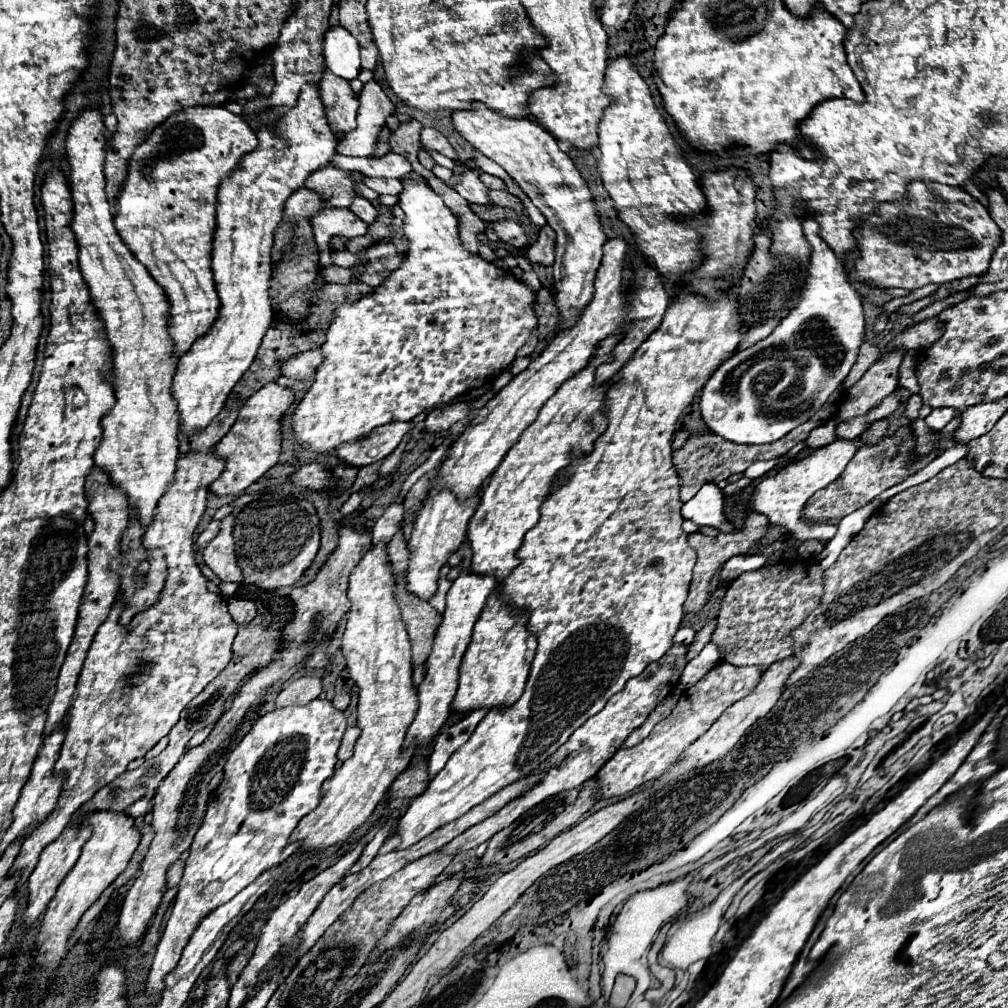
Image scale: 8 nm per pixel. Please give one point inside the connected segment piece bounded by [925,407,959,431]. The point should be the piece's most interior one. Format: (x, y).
(939, 418)

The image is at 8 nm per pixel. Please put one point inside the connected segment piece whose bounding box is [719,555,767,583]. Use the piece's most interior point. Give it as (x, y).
(740, 563)

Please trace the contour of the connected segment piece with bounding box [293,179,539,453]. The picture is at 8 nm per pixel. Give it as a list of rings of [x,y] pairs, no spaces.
[[[403,179],[403,191],[399,195],[399,207],[405,211],[405,225],[403,225],[403,229],[405,229],[405,237],[409,239],[409,253],[407,253],[405,261],[401,263],[401,267],[397,271],[393,271],[387,277],[387,281],[381,287],[375,289],[375,293],[371,293],[367,297],[361,297],[359,301],[355,301],[355,305],[341,305],[341,309],[335,313],[335,319],[333,319],[333,323],[327,329],[327,341],[321,347],[321,351],[325,355],[325,361],[319,365],[319,369],[315,373],[315,383],[305,393],[301,405],[293,413],[295,437],[299,439],[299,443],[303,447],[307,447],[311,451],[317,451],[317,453],[333,451],[341,443],[367,437],[371,431],[375,431],[381,425],[387,425],[387,423],[393,423],[393,421],[411,421],[411,419],[419,417],[421,413],[429,411],[429,409],[435,409],[435,407],[439,407],[443,403],[449,403],[451,399],[455,399],[455,397],[459,397],[463,393],[469,393],[471,389],[477,389],[477,387],[483,387],[487,383],[493,383],[495,377],[513,363],[515,353],[523,347],[527,337],[537,327],[539,319],[537,319],[535,309],[533,309],[535,295],[527,289],[527,285],[517,281],[507,271],[503,271],[503,269],[495,267],[493,263],[481,259],[479,255],[471,255],[471,253],[467,253],[463,249],[463,245],[459,241],[459,235],[457,235],[459,221],[457,221],[455,213],[443,203],[443,199],[425,181]]]

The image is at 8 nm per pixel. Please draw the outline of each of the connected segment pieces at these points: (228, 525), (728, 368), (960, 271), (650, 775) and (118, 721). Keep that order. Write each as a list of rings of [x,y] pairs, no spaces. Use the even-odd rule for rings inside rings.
[[[225,517],[221,521],[221,531],[219,535],[207,545],[203,551],[205,555],[205,565],[221,579],[221,581],[231,581],[231,583],[241,583],[243,573],[237,565],[235,557],[235,539],[233,539],[233,527],[235,527],[235,517]]]
[[[803,217],[803,231],[813,247],[809,279],[795,309],[775,331],[721,363],[701,391],[707,427],[733,443],[773,443],[809,421],[845,381],[865,337],[861,295],[849,283],[843,263],[817,237],[815,217]]]
[[[921,181],[909,187],[909,197],[903,205],[881,205],[877,215],[861,221],[855,235],[859,241],[855,275],[883,289],[905,287],[911,291],[929,283],[945,285],[971,275],[981,277],[1001,243],[1001,229],[965,189],[941,183],[925,185]],[[933,195],[945,201],[935,201]]]
[[[725,661],[717,663],[703,679],[699,679],[691,689],[681,695],[671,715],[659,721],[647,739],[643,739],[635,747],[619,749],[619,753],[615,753],[615,757],[597,773],[595,779],[599,781],[599,797],[623,797],[629,795],[633,789],[661,777],[671,765],[681,759],[683,751],[723,715],[727,707],[747,697],[757,687],[763,671],[765,667],[735,667]]]
[[[189,451],[187,455],[181,455],[177,461],[177,471],[169,487],[165,489],[163,497],[159,499],[155,517],[143,537],[143,543],[147,549],[159,547],[165,551],[165,561],[169,565],[169,577],[167,577],[165,589],[157,605],[153,605],[149,611],[139,613],[139,617],[133,617],[131,631],[119,625],[119,613],[123,609],[123,603],[117,601],[107,621],[95,633],[95,639],[83,663],[83,671],[79,675],[77,697],[67,715],[65,743],[55,763],[55,773],[67,775],[67,781],[63,783],[63,791],[61,791],[55,811],[51,811],[45,823],[39,825],[23,841],[23,849],[13,865],[13,869],[23,871],[19,885],[27,881],[27,877],[35,869],[35,861],[39,859],[39,853],[43,851],[43,847],[47,847],[47,843],[55,841],[61,835],[61,831],[65,829],[73,813],[83,803],[87,803],[103,785],[119,777],[133,759],[145,757],[145,753],[153,749],[173,729],[173,725],[179,721],[181,711],[191,703],[191,699],[197,697],[197,693],[203,691],[205,685],[211,683],[227,667],[227,663],[233,657],[231,645],[237,635],[237,623],[231,619],[227,611],[227,601],[221,595],[215,595],[207,589],[207,579],[203,577],[199,565],[195,563],[195,551],[193,551],[193,541],[191,541],[195,527],[205,511],[209,485],[221,475],[223,469],[225,469],[225,459],[215,455],[213,451]]]

